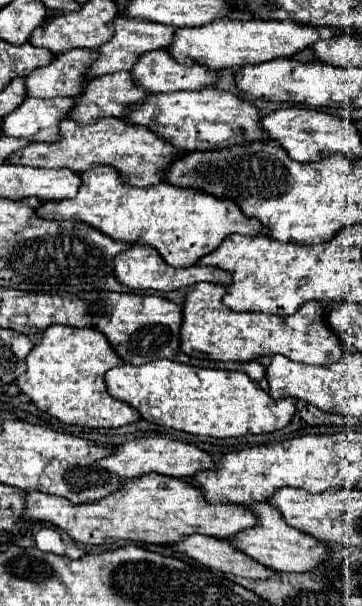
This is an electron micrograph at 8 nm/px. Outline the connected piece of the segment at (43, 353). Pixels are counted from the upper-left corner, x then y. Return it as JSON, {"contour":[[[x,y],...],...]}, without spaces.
{"contour":[[[51,325],[39,345],[27,355],[27,373],[17,379],[17,385],[45,413],[57,417],[65,425],[81,427],[123,427],[141,419],[139,411],[107,393],[105,373],[111,367],[123,365],[115,355],[107,337],[89,327],[75,328]]]}

